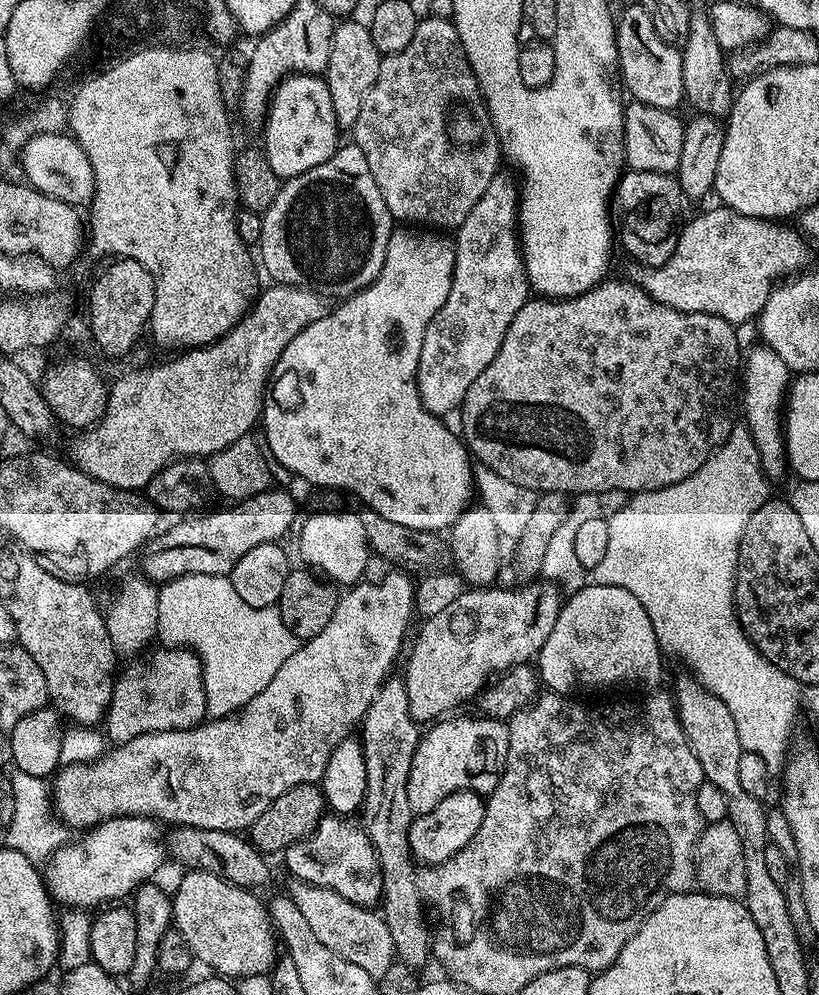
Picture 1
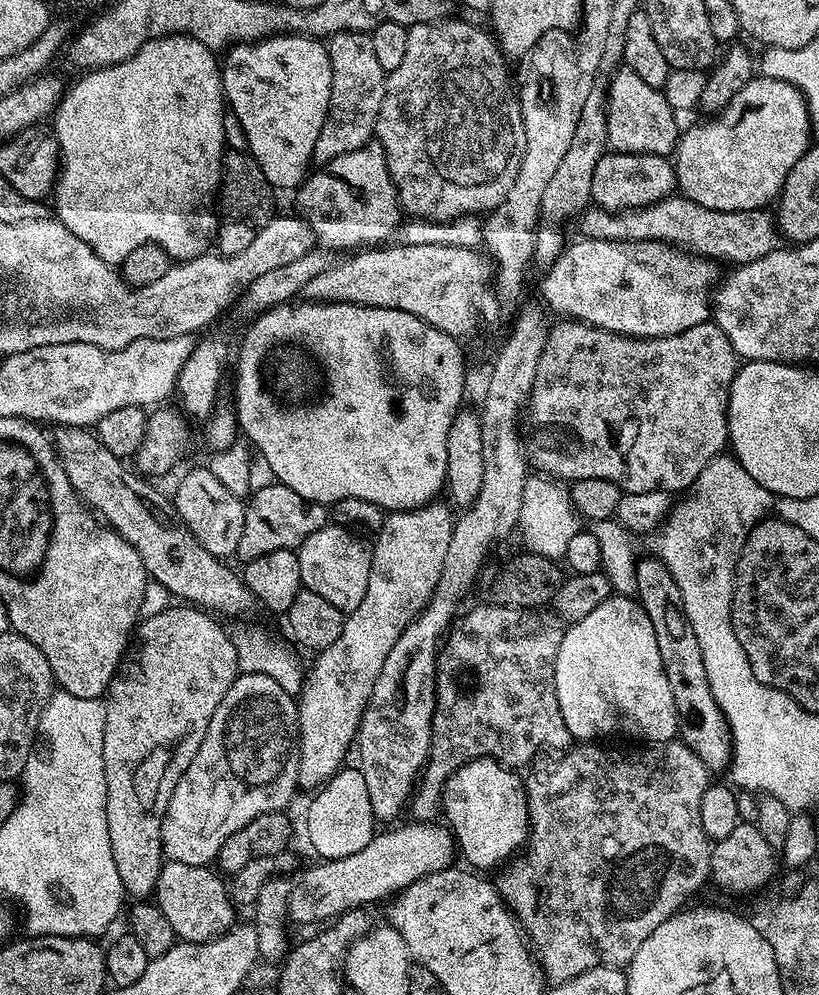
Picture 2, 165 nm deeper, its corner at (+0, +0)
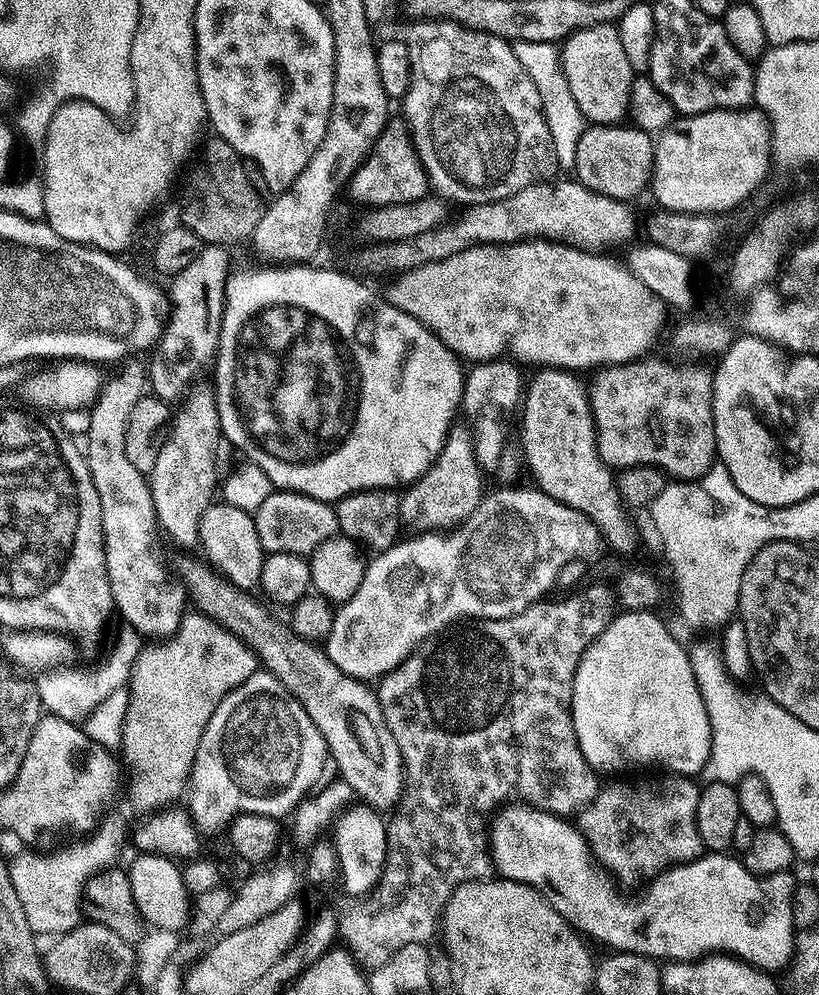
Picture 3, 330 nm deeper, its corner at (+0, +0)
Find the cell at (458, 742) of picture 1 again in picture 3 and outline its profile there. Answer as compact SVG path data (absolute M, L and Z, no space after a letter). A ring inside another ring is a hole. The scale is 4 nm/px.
M513 802L505 803L490 820L490 855L495 871L499 873L503 879L516 880L519 884L528 884L531 888L539 890L539 892L554 905L556 911L561 913L564 919L567 920L577 932L587 937L589 941L597 940L598 943L605 944L608 950L633 952L639 956L649 957L657 962L687 962L689 960L699 960L709 954L724 953L745 960L746 963L753 964L756 968L769 974L776 974L779 968L780 971L787 969L792 958L792 950L796 946L791 916L791 902L792 891L795 890L798 880L797 877L792 877L793 873L791 871L770 874L769 876L755 876L750 870L744 868L743 863L741 863L735 855L714 852L702 855L688 864L678 864L674 868L667 868L662 875L656 877L655 880L647 885L646 891L648 891L648 893L645 894L644 900L623 900L623 898L615 892L617 889L614 887L613 881L609 879L607 875L601 874L594 867L594 861L589 853L588 844L585 843L584 835L581 834L579 827L577 827L575 823L558 817L554 815L553 812L544 812L541 808L534 808L531 803L528 802L519 802L520 804L512 803Z

